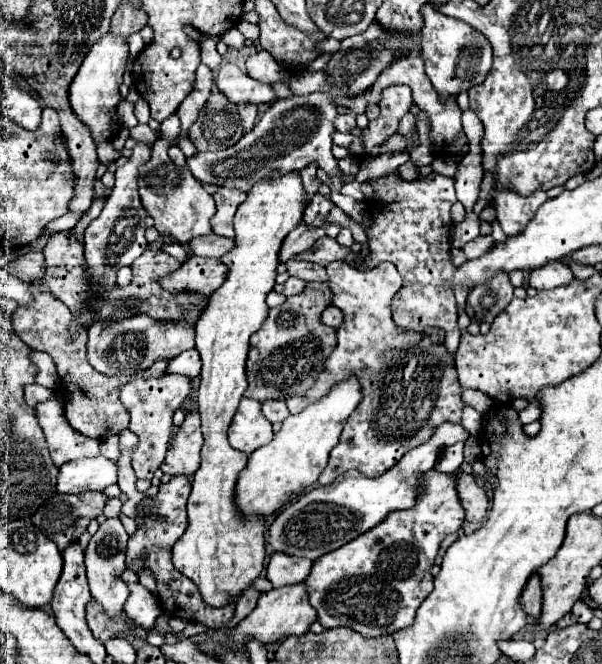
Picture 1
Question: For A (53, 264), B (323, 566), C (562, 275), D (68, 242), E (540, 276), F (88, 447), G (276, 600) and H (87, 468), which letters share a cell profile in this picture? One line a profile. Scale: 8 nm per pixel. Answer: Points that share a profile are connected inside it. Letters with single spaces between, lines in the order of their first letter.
A D
B
C E
F
G
H

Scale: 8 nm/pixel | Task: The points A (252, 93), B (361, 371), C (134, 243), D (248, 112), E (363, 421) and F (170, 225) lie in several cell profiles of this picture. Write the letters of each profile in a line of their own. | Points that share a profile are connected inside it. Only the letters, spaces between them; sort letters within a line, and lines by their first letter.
A
B E
C
D
F

